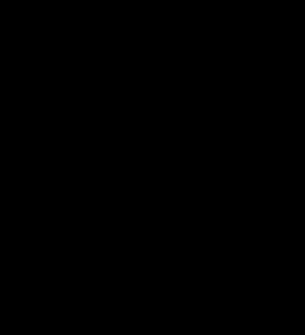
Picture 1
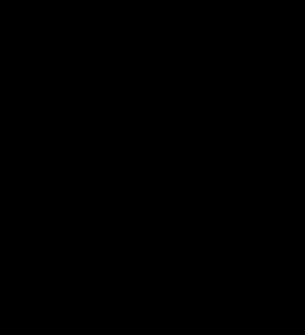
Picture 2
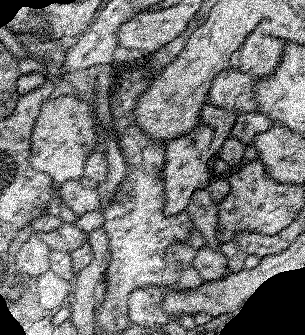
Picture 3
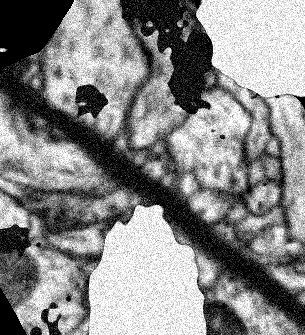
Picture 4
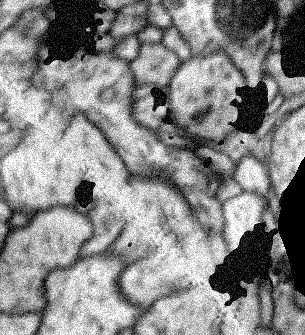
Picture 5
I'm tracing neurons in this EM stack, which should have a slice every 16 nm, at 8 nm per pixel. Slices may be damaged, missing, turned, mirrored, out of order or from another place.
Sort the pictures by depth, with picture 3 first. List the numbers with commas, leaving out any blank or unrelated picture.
3, 4, 5

